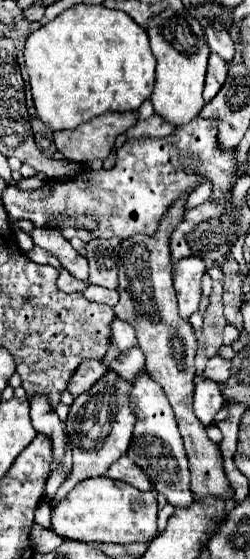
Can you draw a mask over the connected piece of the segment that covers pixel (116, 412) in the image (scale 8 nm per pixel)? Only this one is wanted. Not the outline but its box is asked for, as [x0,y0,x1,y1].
[52,370,134,506]

